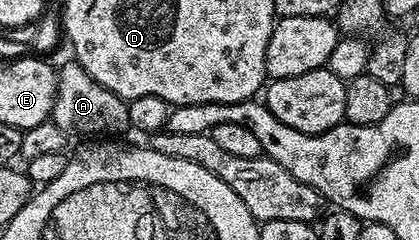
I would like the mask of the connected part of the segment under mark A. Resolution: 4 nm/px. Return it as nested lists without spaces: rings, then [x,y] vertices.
[[[68,60],[57,70],[57,96],[53,100],[50,121],[57,124],[68,136],[80,134],[83,140],[91,140],[96,136],[123,136],[119,134],[128,133],[131,121],[129,120],[129,108],[127,102],[109,88],[97,84],[85,68],[74,60]]]

